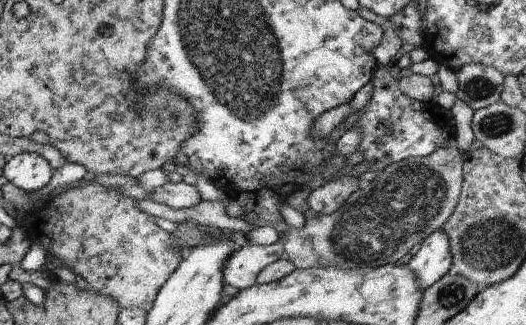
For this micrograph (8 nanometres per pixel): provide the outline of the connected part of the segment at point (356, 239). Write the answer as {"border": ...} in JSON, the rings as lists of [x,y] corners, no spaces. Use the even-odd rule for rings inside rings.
{"border":[[[453,140],[446,147],[432,151],[424,157],[412,156],[400,161],[389,163],[371,181],[362,181],[360,186],[350,194],[350,197],[332,213],[322,215],[312,213],[308,209],[306,199],[311,192],[309,188],[292,193],[286,203],[304,216],[305,222],[301,229],[290,228],[280,234],[283,256],[294,269],[328,266],[340,269],[356,269],[378,267],[384,264],[396,263],[406,255],[411,247],[418,247],[424,237],[441,229],[443,223],[450,217],[460,189],[462,189],[462,156]]]}

